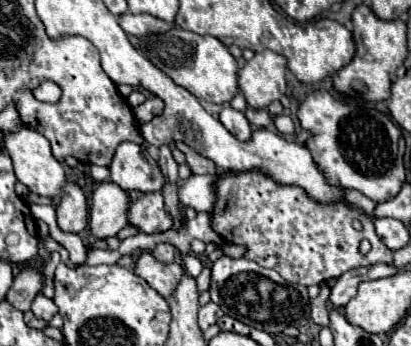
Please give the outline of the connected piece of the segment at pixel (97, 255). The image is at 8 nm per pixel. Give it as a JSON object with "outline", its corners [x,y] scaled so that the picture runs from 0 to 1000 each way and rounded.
{"outline":[[[231,717],[226,728],[217,728],[212,740],[212,763],[217,769],[236,769],[236,763],[275,763],[290,751],[290,728],[265,728],[265,723],[241,723]]]}

